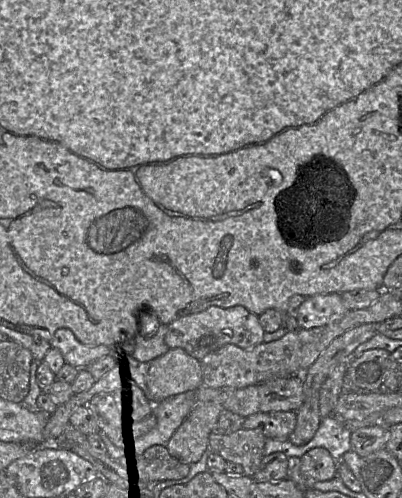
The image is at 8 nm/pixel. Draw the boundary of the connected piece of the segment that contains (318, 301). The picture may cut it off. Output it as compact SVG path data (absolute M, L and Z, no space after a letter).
M340 293L318 294L306 298L299 307L297 321L300 328L312 329L339 322L349 311Z

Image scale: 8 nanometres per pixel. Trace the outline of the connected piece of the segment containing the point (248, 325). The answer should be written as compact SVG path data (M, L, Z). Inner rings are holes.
M211 306L206 310L181 316L166 326L165 343L169 348L183 348L188 354L202 360L207 354L227 344L233 344L243 349L250 349L264 340L265 330L259 316L244 306L222 308Z

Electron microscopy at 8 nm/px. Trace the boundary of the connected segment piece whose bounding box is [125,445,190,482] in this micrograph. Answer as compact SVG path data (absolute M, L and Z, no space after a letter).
M154 445L145 451L139 463L129 463L125 469L133 475L158 482L186 477L190 465L172 456L166 446Z

